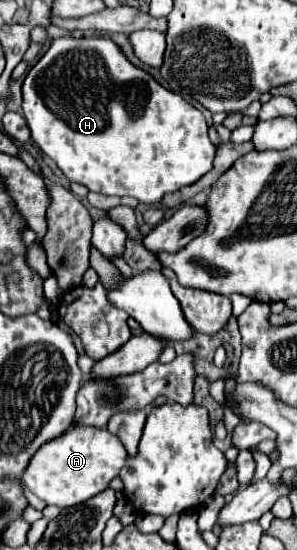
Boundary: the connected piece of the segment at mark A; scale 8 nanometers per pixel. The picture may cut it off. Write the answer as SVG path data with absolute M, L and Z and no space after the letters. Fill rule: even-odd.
M72 426L64 436L50 440L50 444L44 444L44 448L36 452L32 464L24 470L22 480L46 504L70 508L106 490L110 480L116 478L126 464L126 458L128 454L120 440L116 440L106 428Z

